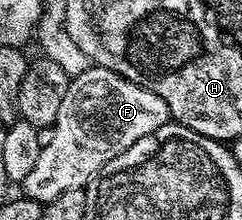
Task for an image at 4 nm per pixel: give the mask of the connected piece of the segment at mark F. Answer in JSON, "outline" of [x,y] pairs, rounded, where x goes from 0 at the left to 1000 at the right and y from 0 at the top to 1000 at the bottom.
{"outline":[[[380,291],[364,318],[293,364],[269,418],[269,455],[252,455],[252,509],[236,509],[223,632],[178,668],[169,709],[153,709],[153,750],[136,759],[136,782],[103,800],[87,836],[91,877],[145,918],[190,927],[236,909],[252,873],[339,864],[450,727],[500,709],[500,691],[517,691],[517,673],[550,673],[550,655],[583,636],[583,618],[616,618],[616,600],[649,600],[649,582],[702,550],[711,550],[707,514],[682,455],[665,455],[665,436],[533,364],[492,355],[483,327],[450,309]]]}

